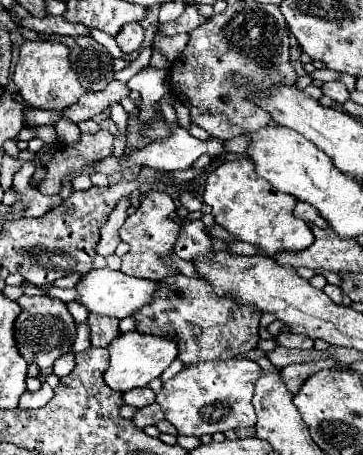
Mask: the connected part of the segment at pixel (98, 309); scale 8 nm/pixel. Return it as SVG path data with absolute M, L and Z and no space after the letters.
M100 268L100 270L90 270L84 274L80 284L76 286L78 290L78 302L82 302L90 312L102 314L102 316L112 316L112 318L126 318L138 312L144 304L150 304L154 296L160 292L162 284L156 280L146 280L146 278L132 278L122 272L110 270L110 268Z

